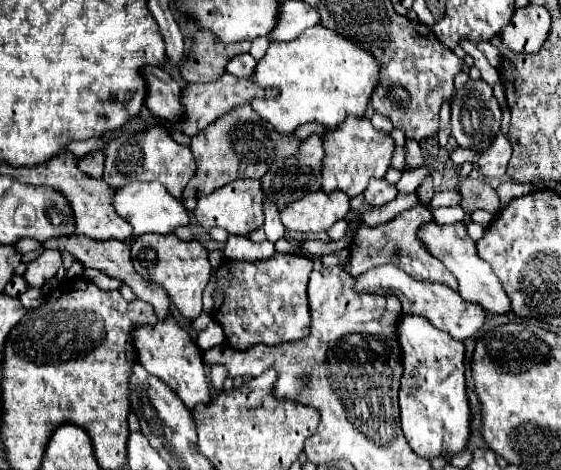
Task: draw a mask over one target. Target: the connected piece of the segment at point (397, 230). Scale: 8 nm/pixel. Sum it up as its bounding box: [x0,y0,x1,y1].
[345,205,457,291]

